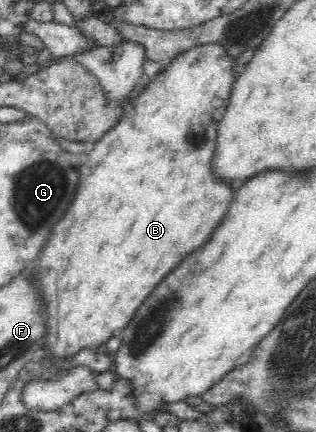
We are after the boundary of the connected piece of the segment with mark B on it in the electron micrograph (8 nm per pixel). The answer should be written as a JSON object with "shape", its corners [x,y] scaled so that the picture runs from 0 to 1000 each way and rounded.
{"shape":[[[658,100],[649,104],[633,104],[623,109],[608,109],[601,116],[589,116],[576,125],[554,130],[532,148],[516,148],[513,157],[475,181],[472,188],[462,188],[449,194],[449,201],[440,206],[437,222],[421,227],[424,236],[415,236],[399,250],[392,250],[383,271],[373,275],[373,282],[354,294],[345,296],[297,333],[291,333],[288,350],[263,363],[259,377],[250,389],[250,421],[241,440],[241,449],[234,449],[234,458],[228,468],[222,468],[222,477],[215,477],[215,486],[209,486],[209,495],[196,502],[196,509],[171,523],[161,532],[165,544],[152,560],[146,560],[146,569],[133,574],[130,583],[123,586],[120,600],[101,613],[101,625],[108,620],[120,620],[120,625],[108,625],[108,644],[101,644],[101,655],[114,648],[114,657],[133,667],[133,681],[139,681],[139,690],[146,690],[146,704],[152,704],[152,796],[146,796],[149,822],[168,824],[228,824],[237,815],[263,806],[278,806],[285,796],[291,796],[291,806],[301,808],[304,801],[332,792],[342,780],[348,780],[351,769],[367,764],[367,759],[386,759],[392,750],[418,736],[418,727],[424,727],[424,718],[449,704],[449,694],[475,681],[475,671],[589,593],[589,588],[601,588],[614,574],[627,574],[658,546],[665,546],[665,537],[696,519],[696,509],[703,509],[703,500],[715,495],[715,486],[722,486],[722,477],[728,477],[728,468],[741,463],[744,440],[734,433],[734,424],[722,424],[709,419],[709,414],[696,414],[690,405],[677,403],[677,394],[671,394],[671,370],[677,347],[684,347],[684,315],[687,315],[687,292],[693,289],[696,278],[703,278],[706,264],[722,245],[731,208],[744,192],[741,169],[750,162],[744,148],[744,132],[734,130],[722,118],[715,118],[715,109],[696,100]]]}

